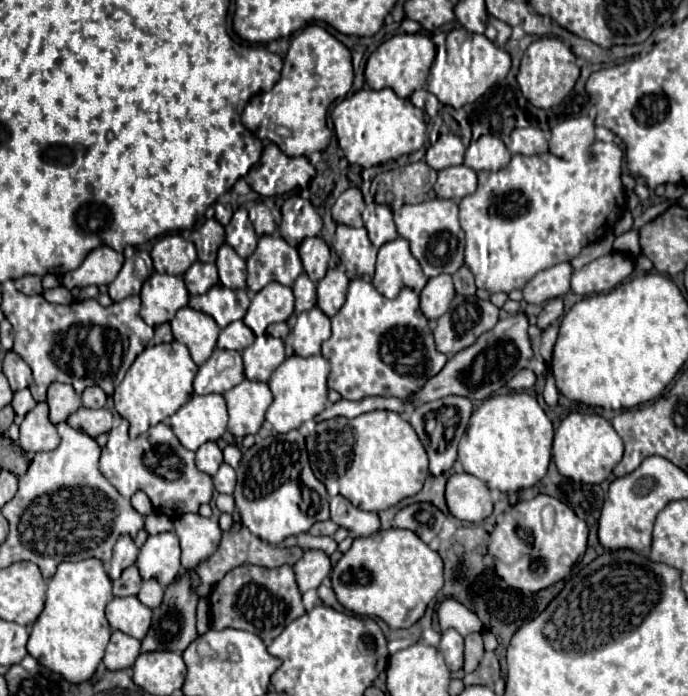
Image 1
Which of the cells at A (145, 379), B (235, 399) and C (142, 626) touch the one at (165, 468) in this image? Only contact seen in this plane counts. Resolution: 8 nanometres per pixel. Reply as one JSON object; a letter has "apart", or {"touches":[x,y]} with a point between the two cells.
{"A":{"touches":[128,425]},"B":"apart","C":"apart"}

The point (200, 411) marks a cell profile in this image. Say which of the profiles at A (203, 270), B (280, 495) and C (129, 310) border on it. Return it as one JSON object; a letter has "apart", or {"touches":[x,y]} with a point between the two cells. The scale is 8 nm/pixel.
{"A":"apart","B":"apart","C":"apart"}

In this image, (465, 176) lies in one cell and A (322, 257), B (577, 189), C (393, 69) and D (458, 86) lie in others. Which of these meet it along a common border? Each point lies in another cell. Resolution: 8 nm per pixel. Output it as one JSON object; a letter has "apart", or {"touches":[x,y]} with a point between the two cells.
{"A":"apart","B":{"touches":[474,191]},"C":"apart","D":"apart"}

